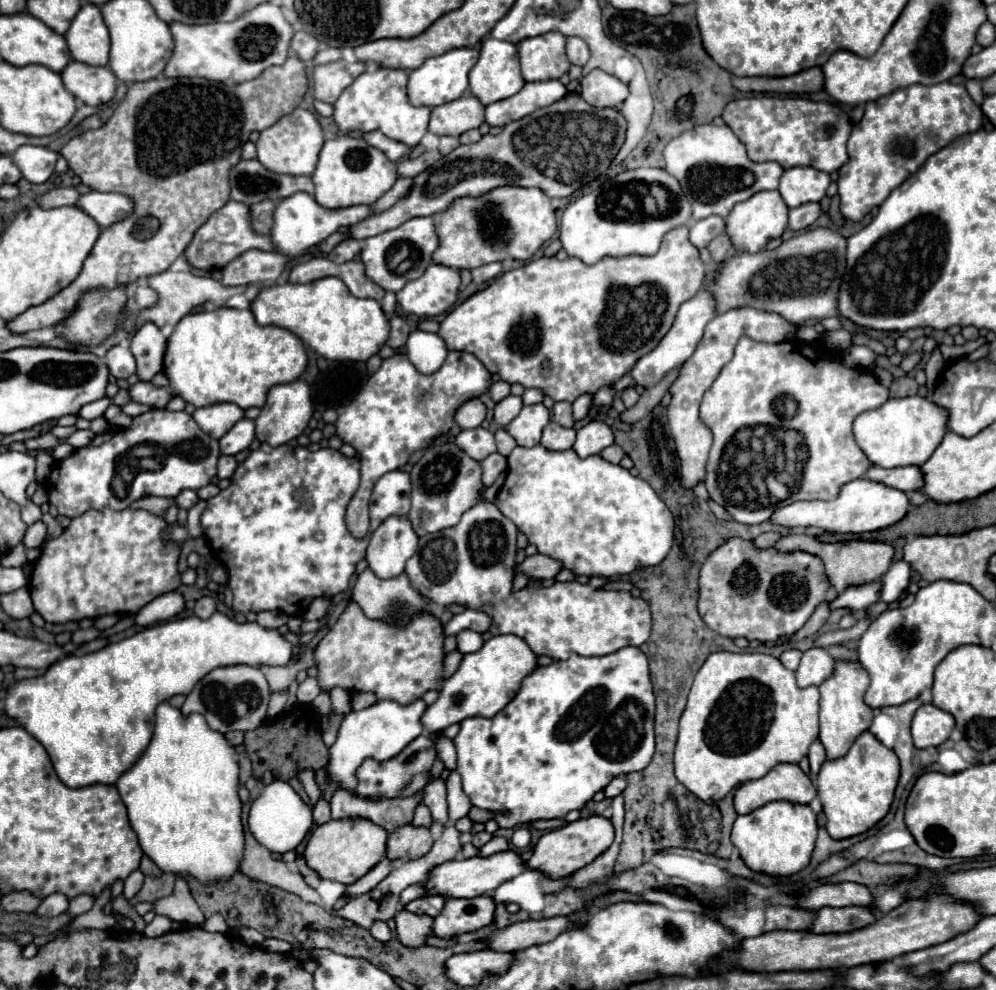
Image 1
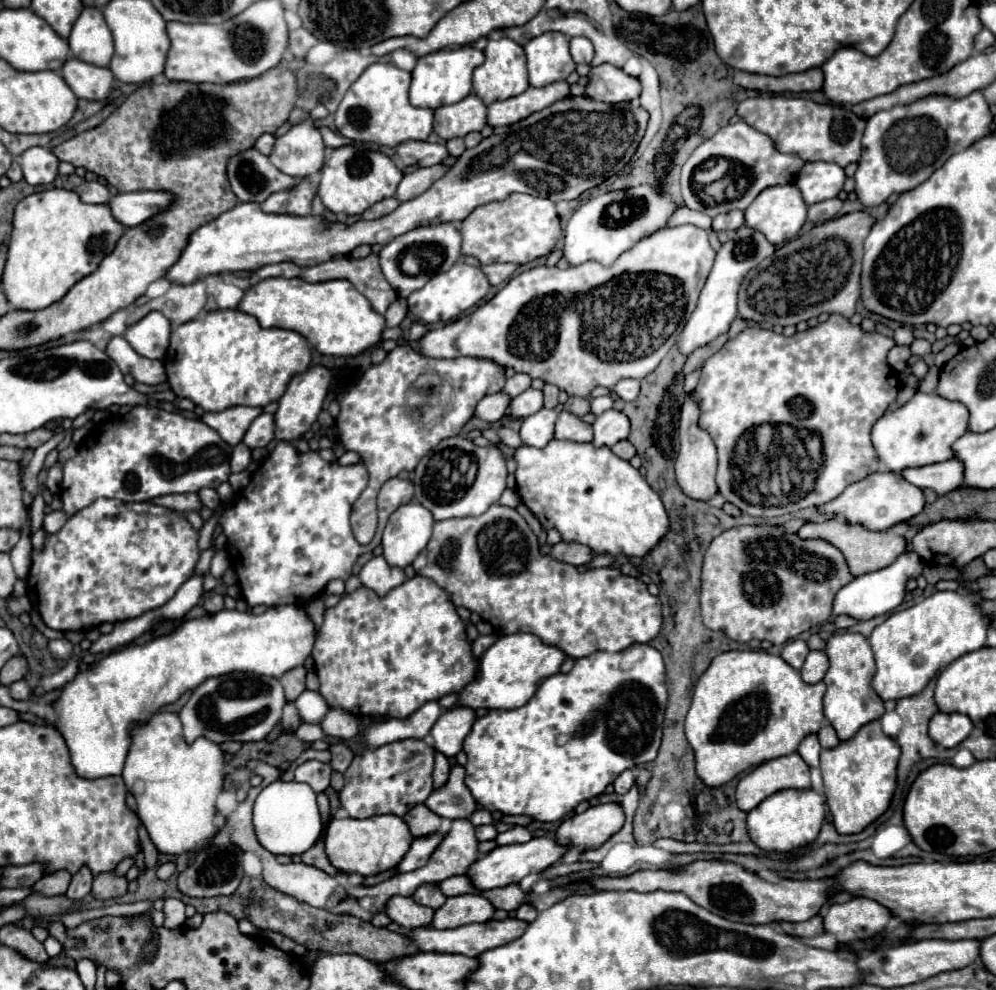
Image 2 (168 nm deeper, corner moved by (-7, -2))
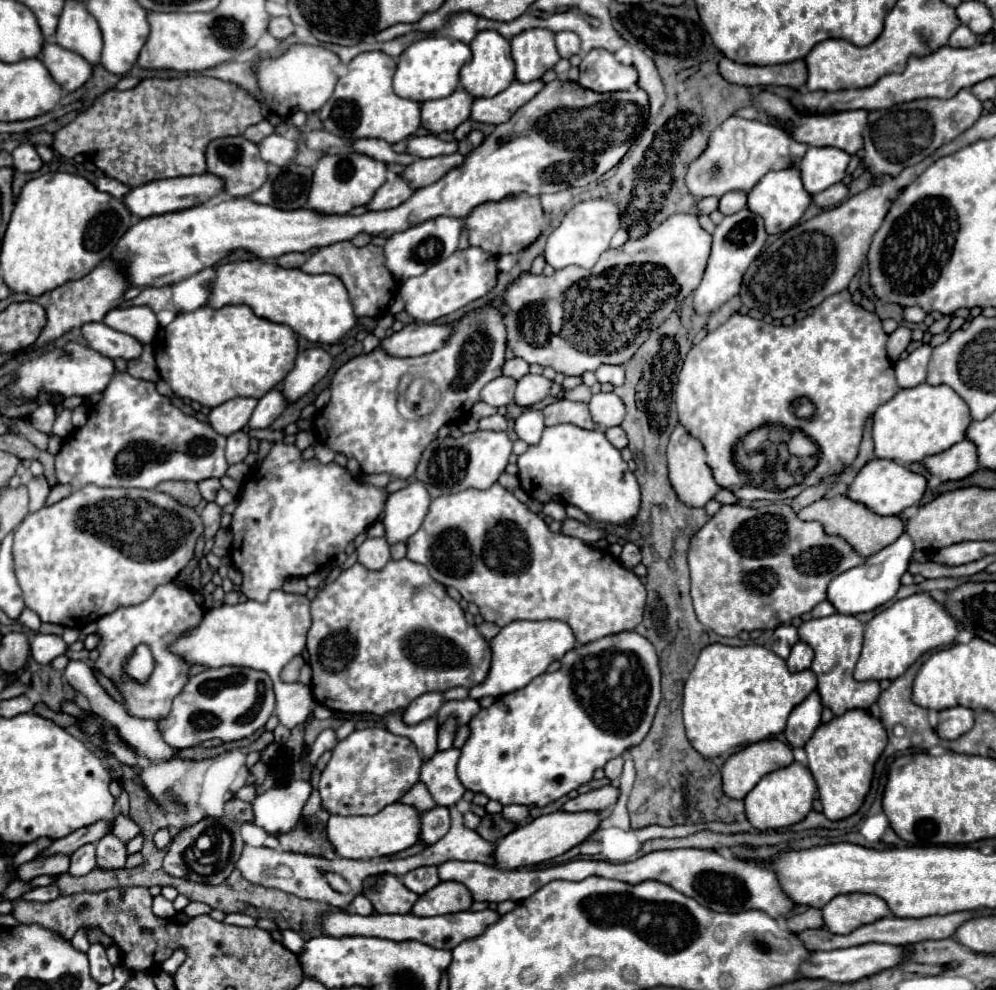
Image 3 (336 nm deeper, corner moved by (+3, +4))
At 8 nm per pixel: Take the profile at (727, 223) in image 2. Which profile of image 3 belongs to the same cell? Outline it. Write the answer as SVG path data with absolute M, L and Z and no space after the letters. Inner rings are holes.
M729 193L729 195L723 195L719 199L719 211L723 215L733 215L737 211L741 211L743 207L747 205L747 195L745 193Z

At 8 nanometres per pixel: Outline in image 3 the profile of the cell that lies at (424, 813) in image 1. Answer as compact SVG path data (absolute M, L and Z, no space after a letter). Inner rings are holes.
M447 749L433 755L433 759L425 761L421 767L421 783L425 783L427 791L441 807L453 807L465 793L457 777L457 759L459 749Z

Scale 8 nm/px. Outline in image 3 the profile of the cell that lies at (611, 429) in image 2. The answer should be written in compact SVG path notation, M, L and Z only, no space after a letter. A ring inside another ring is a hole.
M597 393L597 395L593 395L591 401L589 401L589 411L591 411L593 421L601 429L621 425L623 415L625 415L623 401L615 393Z

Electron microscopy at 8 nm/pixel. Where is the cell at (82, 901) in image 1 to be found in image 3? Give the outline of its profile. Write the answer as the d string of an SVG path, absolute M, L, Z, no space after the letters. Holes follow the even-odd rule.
M107 833L101 841L97 841L97 867L111 871L111 869L123 869L127 859L125 843L119 841L113 833Z

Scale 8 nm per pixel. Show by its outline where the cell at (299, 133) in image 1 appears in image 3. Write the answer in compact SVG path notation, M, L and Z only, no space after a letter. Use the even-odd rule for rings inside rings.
M273 133L273 135L265 137L259 143L259 151L261 151L261 157L267 163L283 167L283 165L287 165L289 161L295 159L295 155L297 155L297 141L285 137L285 135Z

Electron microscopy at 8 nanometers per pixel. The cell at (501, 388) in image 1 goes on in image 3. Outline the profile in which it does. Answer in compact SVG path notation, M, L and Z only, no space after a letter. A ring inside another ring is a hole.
M517 357L505 361L505 365L503 365L503 375L505 377L511 377L515 381L519 381L527 373L529 373L529 365L523 359L517 359Z

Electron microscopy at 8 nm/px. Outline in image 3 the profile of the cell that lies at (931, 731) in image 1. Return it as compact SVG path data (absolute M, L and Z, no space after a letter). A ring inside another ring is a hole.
M949 707L939 711L939 723L935 727L941 739L957 739L973 727L975 711L967 707Z

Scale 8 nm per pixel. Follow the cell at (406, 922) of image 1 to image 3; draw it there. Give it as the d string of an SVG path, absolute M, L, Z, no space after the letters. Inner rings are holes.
M375 875L367 877L363 883L363 895L373 903L377 913L411 913L417 893L409 891L395 875Z

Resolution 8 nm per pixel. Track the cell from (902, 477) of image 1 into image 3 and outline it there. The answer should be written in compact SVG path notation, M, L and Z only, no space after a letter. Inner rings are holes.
M961 441L943 453L925 457L921 463L931 475L939 477L941 481L965 479L967 475L971 475L973 471L979 469L977 451L975 451L973 443L969 443L969 441Z

